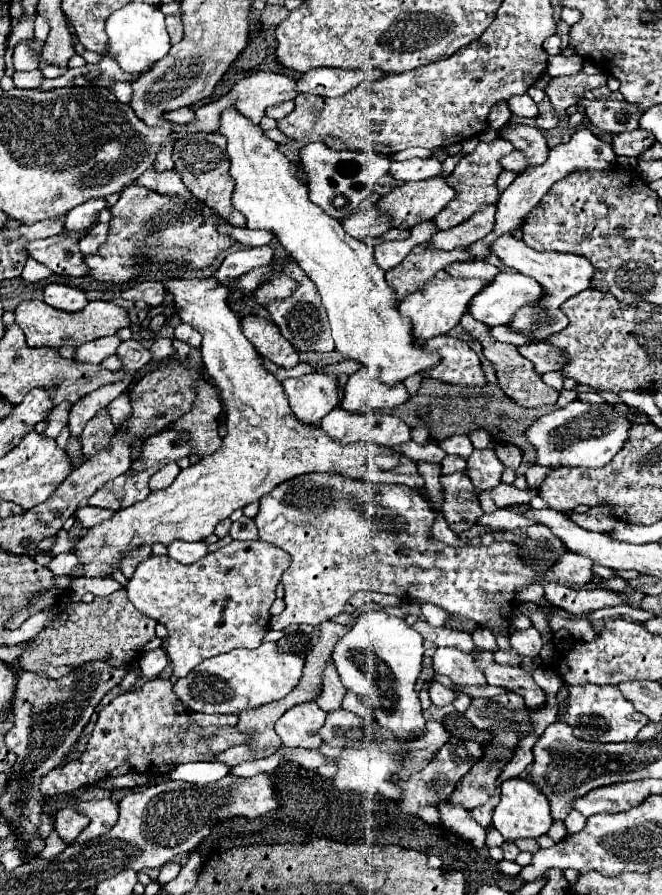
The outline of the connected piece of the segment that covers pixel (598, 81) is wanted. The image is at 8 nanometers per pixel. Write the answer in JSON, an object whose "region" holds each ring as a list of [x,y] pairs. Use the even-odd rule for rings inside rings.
{"region":[[[598,71],[596,75],[578,73],[578,75],[554,77],[550,81],[546,95],[550,97],[550,103],[556,109],[556,113],[564,115],[568,107],[574,105],[580,95],[584,95],[584,91],[602,87],[602,85],[606,85],[606,81],[608,81],[608,75],[604,75],[602,71]]]}

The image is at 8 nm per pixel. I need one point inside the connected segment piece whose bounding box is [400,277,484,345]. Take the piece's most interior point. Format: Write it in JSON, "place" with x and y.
{"place":[433,310]}

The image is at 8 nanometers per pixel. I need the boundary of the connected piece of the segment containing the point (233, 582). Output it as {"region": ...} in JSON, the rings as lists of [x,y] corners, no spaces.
{"region":[[[232,541],[226,547],[204,555],[200,561],[192,565],[178,563],[176,559],[168,555],[150,555],[146,561],[142,561],[132,579],[126,585],[128,599],[136,605],[138,611],[150,615],[158,623],[164,623],[168,629],[168,641],[166,641],[166,655],[170,657],[174,665],[176,677],[186,677],[190,669],[194,669],[202,659],[216,657],[220,653],[228,653],[236,647],[254,649],[262,643],[264,633],[268,631],[270,621],[270,605],[276,599],[274,589],[290,565],[290,555],[282,551],[280,547],[264,541]]]}

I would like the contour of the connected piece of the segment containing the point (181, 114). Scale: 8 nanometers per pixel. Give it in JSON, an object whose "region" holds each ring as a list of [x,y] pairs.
{"region":[[[180,107],[180,109],[168,113],[168,121],[178,123],[178,125],[188,125],[188,123],[192,123],[194,119],[196,119],[196,113],[194,113],[192,107]]]}

